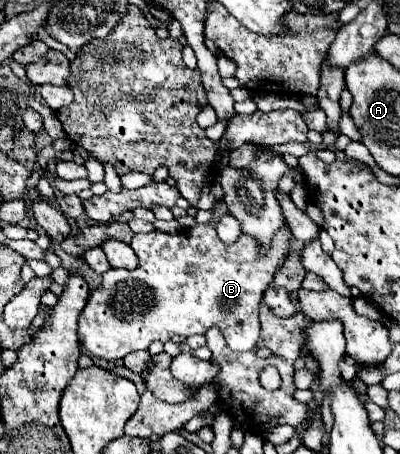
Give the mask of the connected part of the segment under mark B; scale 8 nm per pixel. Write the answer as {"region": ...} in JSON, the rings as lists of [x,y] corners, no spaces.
{"region":[[[285,222],[283,228],[279,228],[279,232],[275,232],[275,240],[271,240],[271,248],[267,248],[267,252],[263,252],[263,256],[259,256],[259,244],[255,244],[255,236],[247,236],[247,234],[241,234],[239,240],[235,244],[223,244],[215,232],[215,228],[211,224],[201,224],[197,228],[189,228],[187,234],[185,232],[177,232],[177,234],[165,234],[165,232],[149,232],[149,234],[135,234],[131,243],[135,254],[139,260],[139,266],[135,270],[123,270],[123,268],[111,268],[107,270],[101,278],[101,284],[91,290],[89,294],[89,300],[87,300],[87,306],[83,308],[81,312],[81,322],[79,322],[79,328],[77,328],[77,334],[79,334],[79,342],[83,346],[83,352],[93,356],[93,358],[101,358],[101,360],[121,360],[125,358],[127,354],[131,352],[137,352],[137,350],[147,350],[151,342],[155,340],[161,340],[161,342],[167,342],[171,336],[179,334],[183,338],[189,338],[193,334],[205,334],[211,326],[217,326],[223,334],[225,334],[225,340],[227,344],[233,348],[233,350],[251,350],[255,348],[255,342],[259,338],[259,304],[263,300],[263,292],[265,288],[269,286],[269,282],[273,280],[277,268],[283,264],[285,256],[291,254],[295,250],[295,236],[291,232],[291,226]]]}

